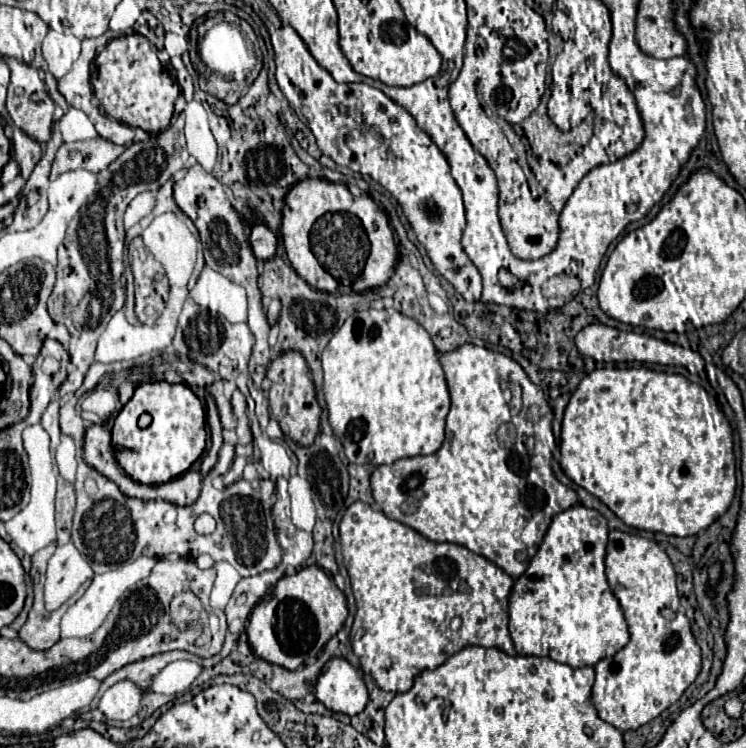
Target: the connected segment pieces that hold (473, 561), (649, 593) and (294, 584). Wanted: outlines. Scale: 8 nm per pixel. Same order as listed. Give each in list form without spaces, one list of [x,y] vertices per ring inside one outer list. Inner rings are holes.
[[[354,502],[344,512],[340,522],[340,540],[344,566],[348,570],[358,608],[350,634],[352,650],[360,658],[362,670],[368,672],[382,690],[410,690],[418,672],[444,664],[464,646],[496,646],[506,654],[516,656],[516,648],[508,632],[508,596],[514,580],[484,556],[474,554],[460,544],[432,542],[420,536],[414,528],[386,518],[384,512],[374,510],[364,502]],[[454,616],[460,616],[462,620],[458,630],[450,630]]]
[[[610,530],[608,550],[606,550],[606,578],[628,622],[630,642],[612,658],[602,658],[594,666],[596,682],[592,688],[592,704],[604,722],[626,732],[626,730],[640,728],[642,724],[650,722],[660,712],[664,712],[670,704],[674,704],[682,696],[682,692],[696,680],[700,672],[702,656],[692,636],[690,622],[680,608],[680,600],[676,592],[676,574],[674,574],[672,562],[654,540],[642,538],[638,534]]]
[[[304,566],[292,576],[282,576],[274,584],[270,598],[254,606],[246,632],[256,656],[286,670],[296,670],[320,654],[324,644],[344,626],[346,616],[344,592],[336,588],[322,568]]]

